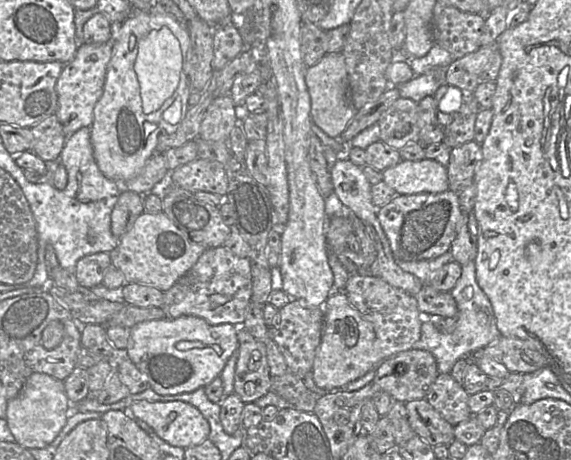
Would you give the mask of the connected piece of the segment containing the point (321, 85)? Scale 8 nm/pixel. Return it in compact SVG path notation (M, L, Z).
M326 53L315 65L306 68L305 82L310 96L312 121L329 137L339 138L357 111L351 101L347 68L342 53Z

